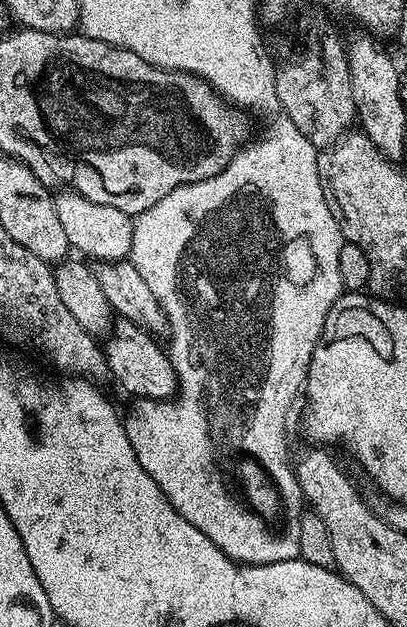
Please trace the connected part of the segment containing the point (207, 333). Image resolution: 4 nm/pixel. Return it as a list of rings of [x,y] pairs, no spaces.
[[[278,117],[272,121],[267,129],[267,140],[264,143],[255,143],[244,146],[236,151],[229,161],[229,165],[221,173],[209,177],[200,183],[186,183],[173,193],[161,197],[153,209],[145,209],[145,213],[134,216],[133,222],[133,245],[129,262],[135,266],[137,273],[145,279],[149,285],[153,297],[163,306],[163,314],[167,317],[167,327],[171,331],[171,347],[169,356],[175,370],[177,380],[177,397],[169,399],[141,399],[134,405],[131,416],[126,416],[125,426],[129,445],[133,445],[133,453],[137,453],[137,461],[141,461],[141,469],[157,481],[161,493],[189,521],[189,525],[197,525],[221,553],[225,553],[230,559],[240,565],[273,565],[277,561],[289,561],[299,558],[299,532],[288,533],[287,536],[274,538],[267,535],[265,523],[261,515],[255,515],[255,503],[247,495],[247,485],[243,485],[241,479],[241,467],[245,463],[255,465],[261,471],[263,477],[279,477],[279,479],[295,479],[291,485],[285,485],[291,489],[291,508],[299,511],[300,500],[303,499],[303,490],[299,487],[299,480],[293,467],[287,464],[287,435],[283,430],[287,427],[287,414],[295,403],[295,398],[300,398],[307,382],[307,367],[313,357],[313,349],[323,338],[323,326],[329,317],[329,309],[344,294],[345,288],[341,281],[341,272],[337,266],[337,253],[341,253],[345,242],[341,229],[333,217],[331,207],[323,197],[323,186],[317,173],[317,161],[319,151],[308,141],[286,117]]]

